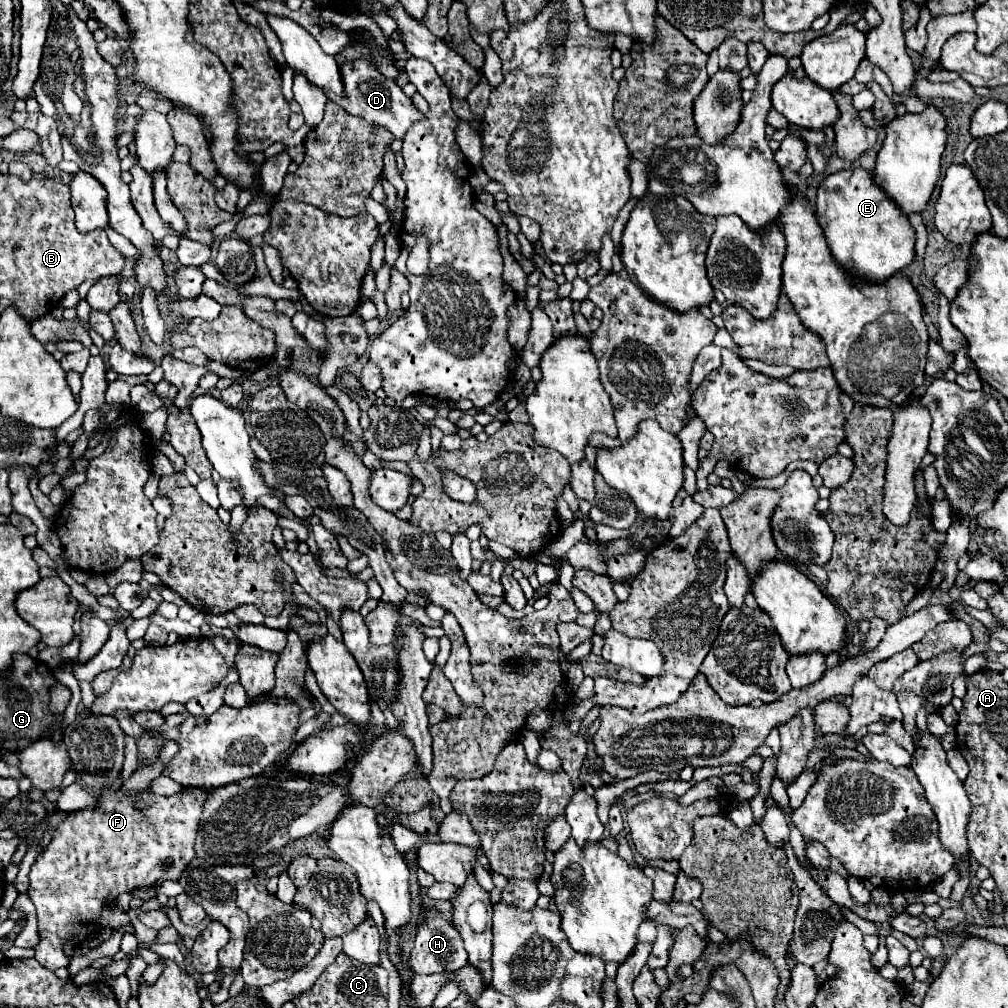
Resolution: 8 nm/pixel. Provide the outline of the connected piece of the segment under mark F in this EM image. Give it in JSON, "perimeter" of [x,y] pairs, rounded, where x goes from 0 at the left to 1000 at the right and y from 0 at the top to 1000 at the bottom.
{"perimeter":[[[188,783],[170,791],[160,791],[150,785],[142,785],[138,791],[128,793],[122,791],[120,785],[106,785],[98,791],[96,803],[68,807],[68,811],[57,820],[53,834],[43,842],[29,866],[31,874],[27,886],[36,901],[41,928],[41,936],[35,939],[35,949],[43,959],[51,963],[66,959],[68,949],[64,949],[63,945],[63,934],[68,930],[72,930],[76,936],[84,934],[96,922],[96,912],[102,898],[114,894],[116,888],[132,884],[140,878],[176,874],[184,858],[191,852],[193,824],[197,820],[203,787],[205,785],[201,783]]]}

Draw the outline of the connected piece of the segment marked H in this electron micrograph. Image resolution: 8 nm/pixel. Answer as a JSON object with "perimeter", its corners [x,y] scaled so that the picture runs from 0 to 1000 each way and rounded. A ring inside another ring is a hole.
{"perimeter":[[[422,906],[422,912],[414,920],[406,957],[412,965],[422,967],[453,963],[463,957],[457,928],[449,918],[445,918],[445,914],[434,910],[434,906]]]}

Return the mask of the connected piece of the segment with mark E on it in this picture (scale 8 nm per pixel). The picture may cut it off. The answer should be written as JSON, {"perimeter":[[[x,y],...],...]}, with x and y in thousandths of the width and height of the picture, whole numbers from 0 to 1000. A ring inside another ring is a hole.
{"perimeter":[[[844,166],[836,168],[830,172],[824,172],[811,188],[811,197],[809,197],[809,215],[811,221],[816,227],[816,233],[820,237],[820,243],[830,257],[830,261],[840,269],[850,273],[852,277],[860,281],[878,281],[882,275],[896,271],[908,255],[908,227],[904,225],[902,217],[890,207],[886,197],[878,193],[868,182],[866,174],[858,168]]]}

